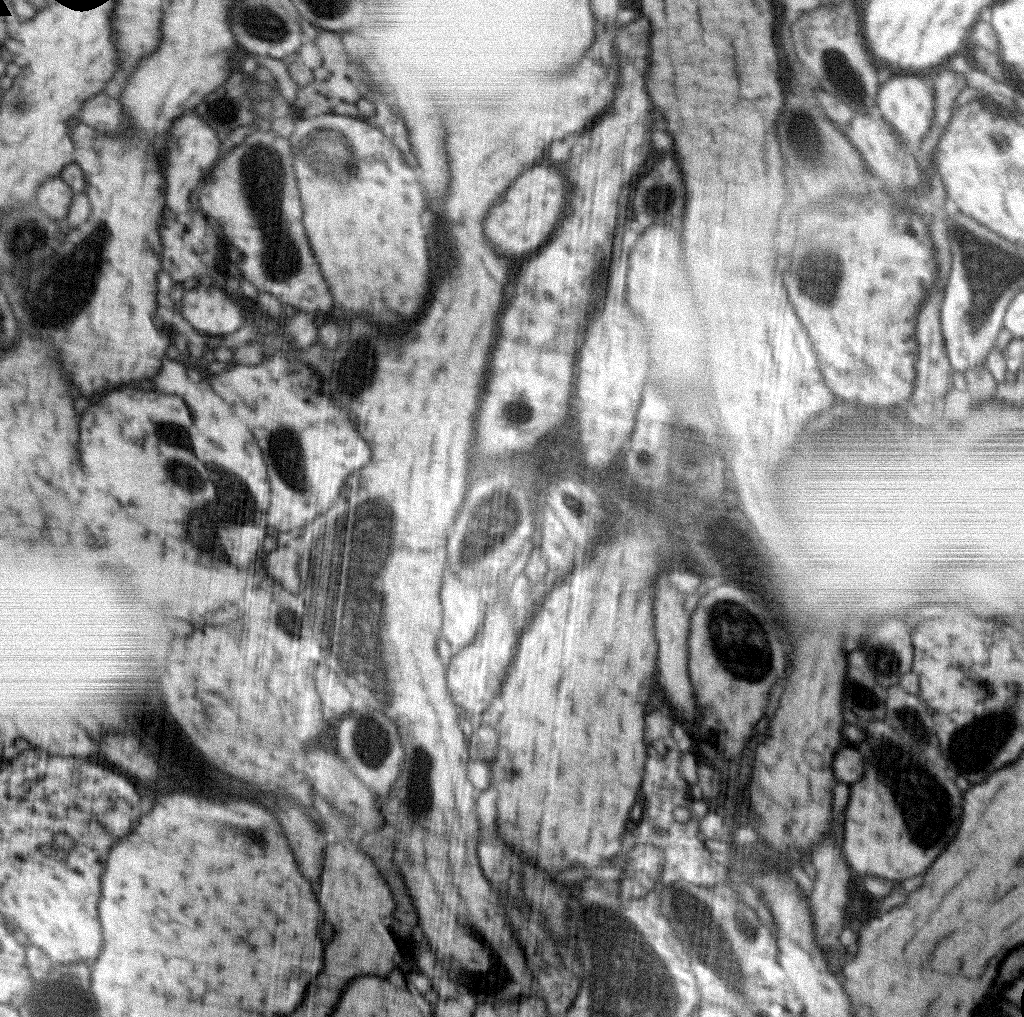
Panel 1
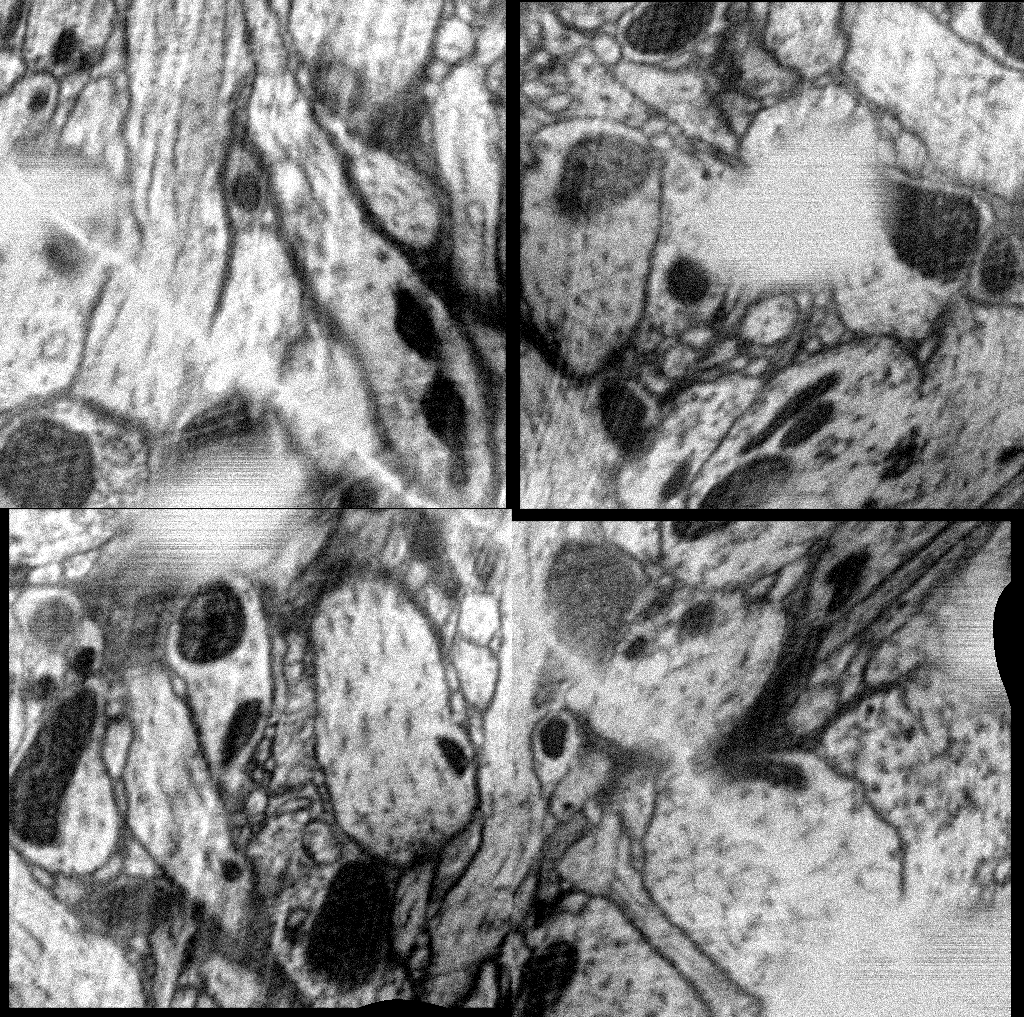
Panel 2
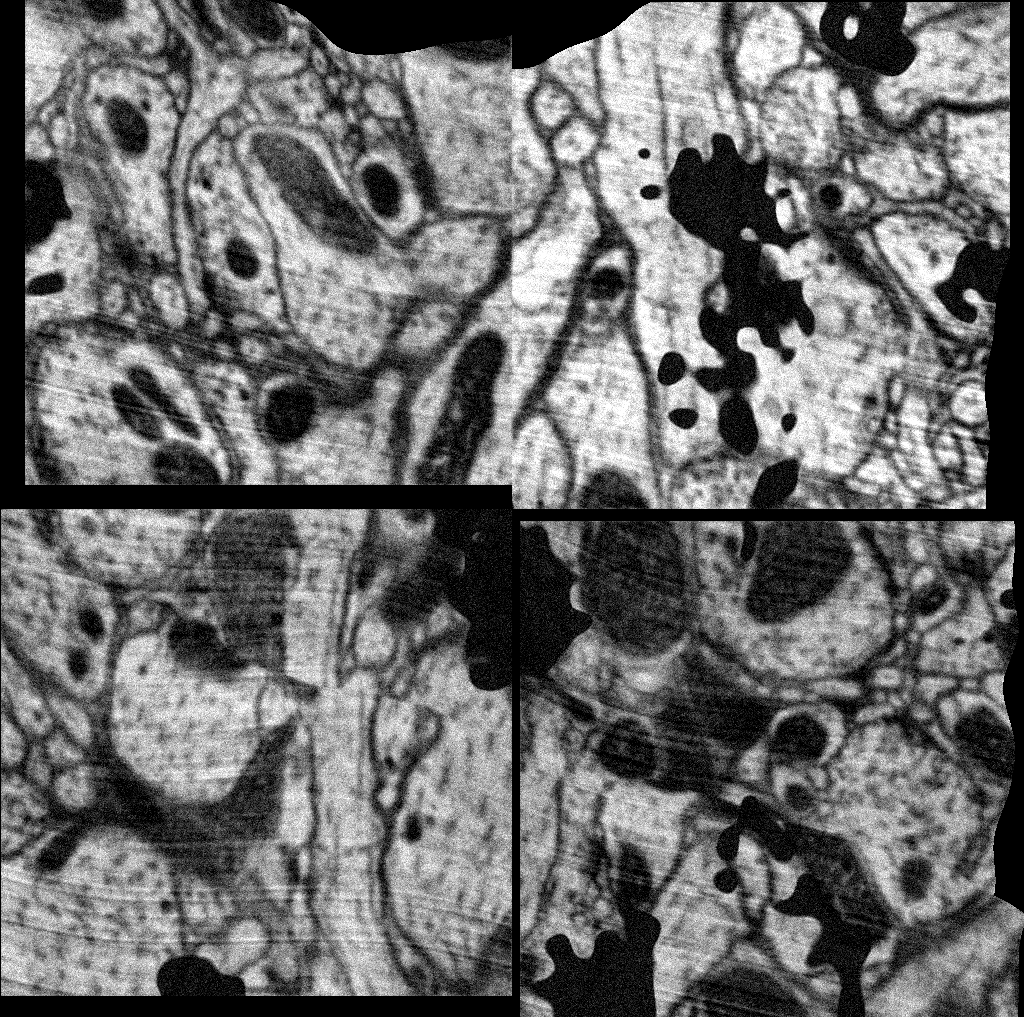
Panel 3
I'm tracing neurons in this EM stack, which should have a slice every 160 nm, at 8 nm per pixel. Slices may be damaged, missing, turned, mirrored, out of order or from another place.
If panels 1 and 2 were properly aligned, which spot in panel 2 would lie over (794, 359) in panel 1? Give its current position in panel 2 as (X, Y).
(96, 360)

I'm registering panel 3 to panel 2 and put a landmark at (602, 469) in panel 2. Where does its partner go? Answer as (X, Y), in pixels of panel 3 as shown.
(319, 439)

